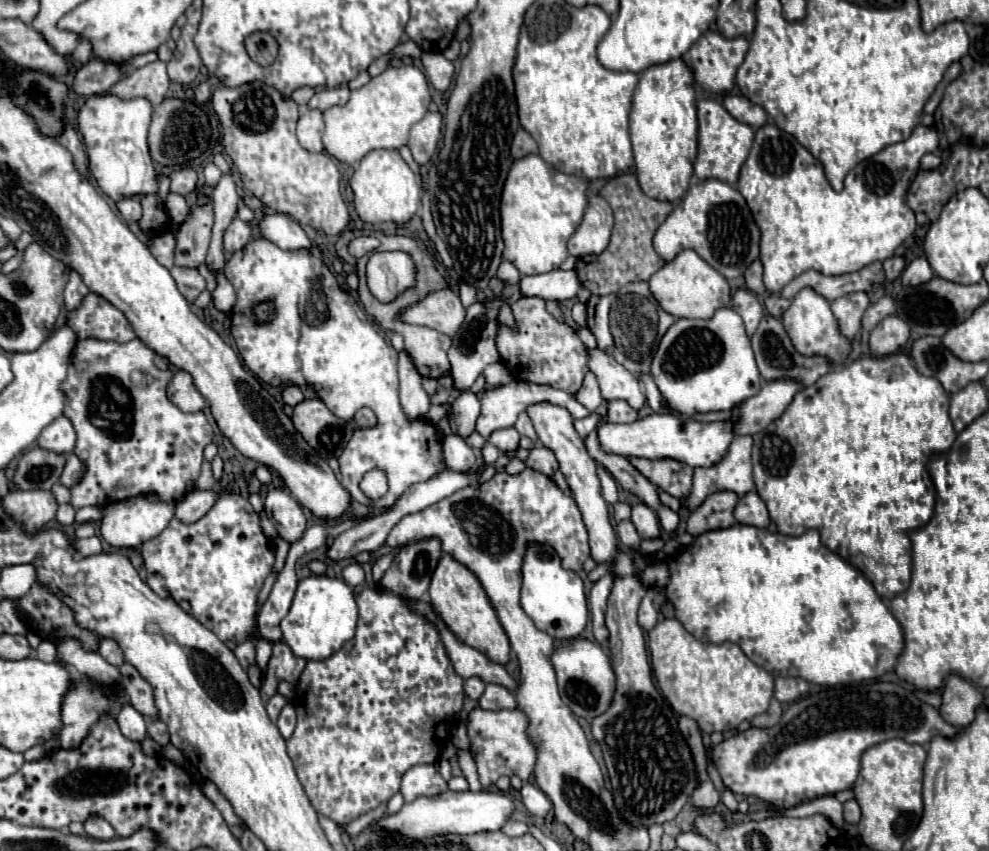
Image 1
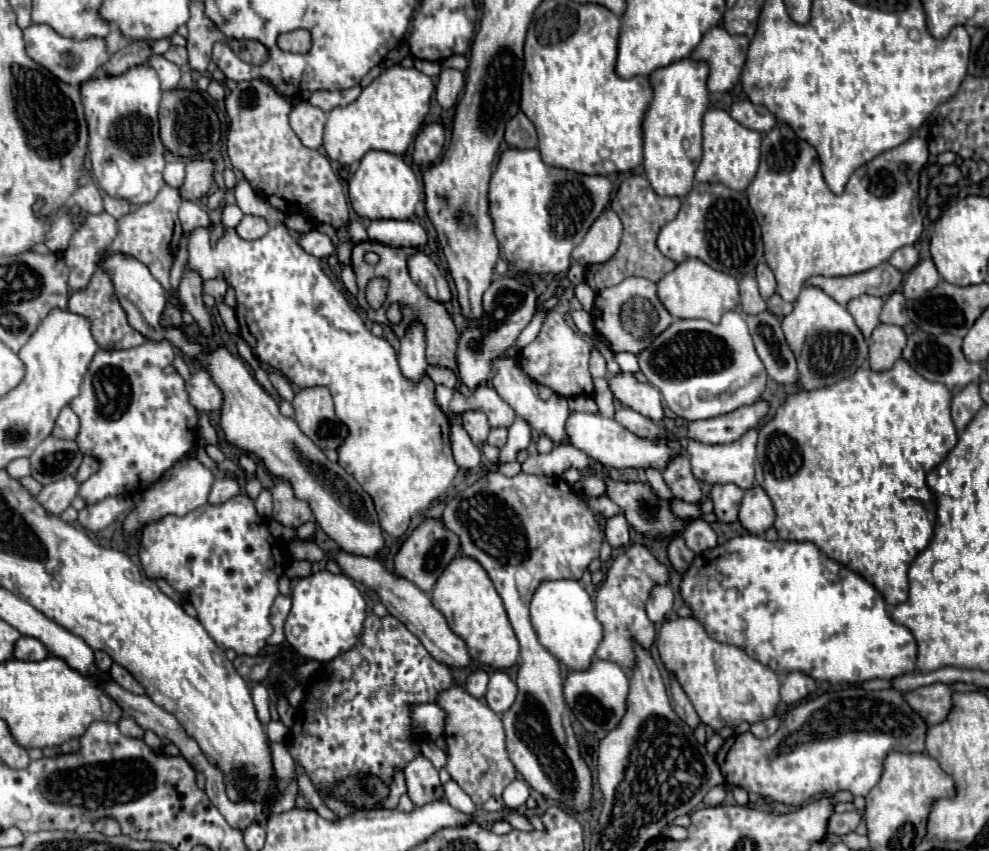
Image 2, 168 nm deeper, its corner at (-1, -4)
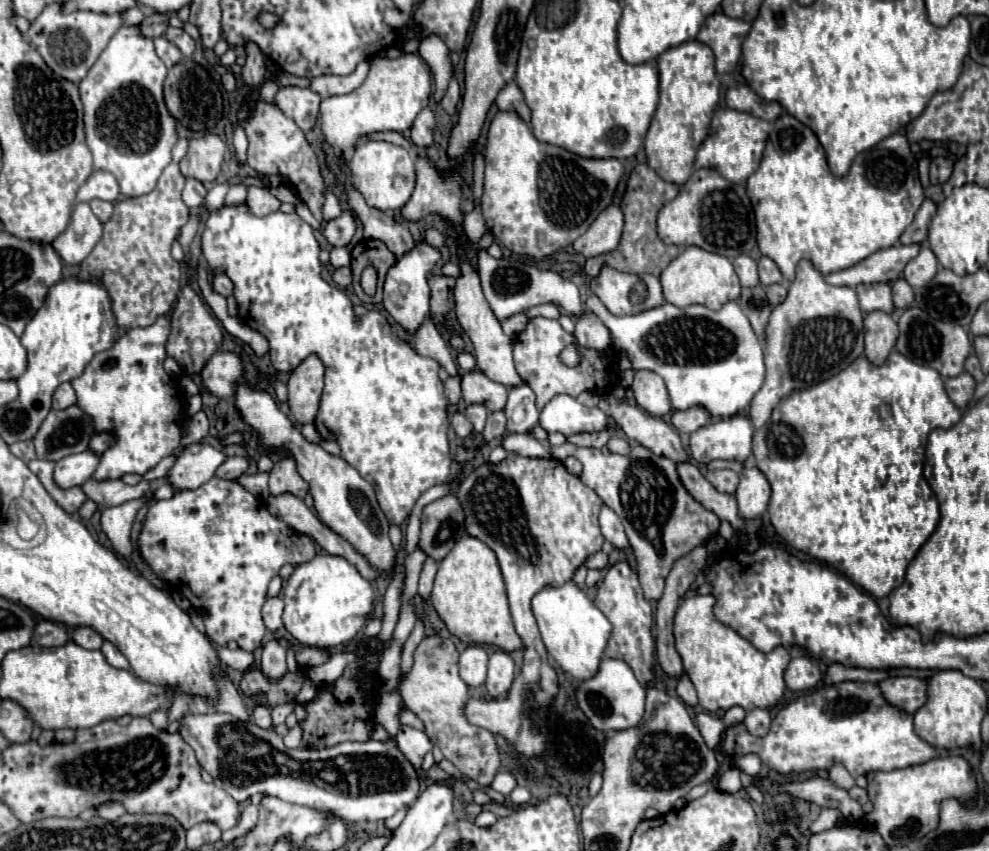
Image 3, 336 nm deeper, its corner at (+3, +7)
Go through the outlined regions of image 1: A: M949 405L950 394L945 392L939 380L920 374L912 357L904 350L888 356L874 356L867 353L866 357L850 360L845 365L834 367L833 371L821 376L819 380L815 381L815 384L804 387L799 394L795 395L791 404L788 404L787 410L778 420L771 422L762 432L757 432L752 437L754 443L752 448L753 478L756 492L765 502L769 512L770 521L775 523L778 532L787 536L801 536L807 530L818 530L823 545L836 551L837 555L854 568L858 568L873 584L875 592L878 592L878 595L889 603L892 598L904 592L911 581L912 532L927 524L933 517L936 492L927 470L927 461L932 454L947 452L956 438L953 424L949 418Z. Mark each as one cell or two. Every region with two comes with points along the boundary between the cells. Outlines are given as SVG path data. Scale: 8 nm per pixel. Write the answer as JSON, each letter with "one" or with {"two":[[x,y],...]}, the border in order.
{"A":"one"}

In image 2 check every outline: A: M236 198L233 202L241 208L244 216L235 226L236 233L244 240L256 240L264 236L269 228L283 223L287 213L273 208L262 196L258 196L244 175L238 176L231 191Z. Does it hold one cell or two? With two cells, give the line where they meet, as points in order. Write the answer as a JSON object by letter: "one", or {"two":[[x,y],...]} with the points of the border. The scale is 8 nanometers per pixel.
{"A":{"two":[[244,215],[246,213],[259,215],[271,226]]}}

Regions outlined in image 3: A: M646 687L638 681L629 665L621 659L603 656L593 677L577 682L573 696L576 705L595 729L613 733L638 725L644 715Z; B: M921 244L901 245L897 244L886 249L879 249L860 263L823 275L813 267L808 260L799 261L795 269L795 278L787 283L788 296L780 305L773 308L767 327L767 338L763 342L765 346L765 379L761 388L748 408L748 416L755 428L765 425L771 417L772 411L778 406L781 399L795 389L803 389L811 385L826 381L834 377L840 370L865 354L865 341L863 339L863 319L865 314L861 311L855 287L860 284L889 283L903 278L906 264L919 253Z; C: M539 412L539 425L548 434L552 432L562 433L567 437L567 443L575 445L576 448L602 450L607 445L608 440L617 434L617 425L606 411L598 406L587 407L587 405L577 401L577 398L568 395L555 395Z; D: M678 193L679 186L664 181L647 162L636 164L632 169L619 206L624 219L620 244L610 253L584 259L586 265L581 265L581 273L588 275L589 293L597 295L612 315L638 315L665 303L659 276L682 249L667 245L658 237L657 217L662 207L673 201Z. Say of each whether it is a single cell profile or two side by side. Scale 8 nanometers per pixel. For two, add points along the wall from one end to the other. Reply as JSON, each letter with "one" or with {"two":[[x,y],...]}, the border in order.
{"A":"one","B":{"two":[[823,275],[823,278],[830,284],[852,286],[854,288]]},"C":{"two":[[611,420],[610,427],[605,431],[578,432],[567,437]]},"D":{"two":[[658,277],[651,273],[636,274],[622,272],[605,265],[595,276],[588,279]]}}

